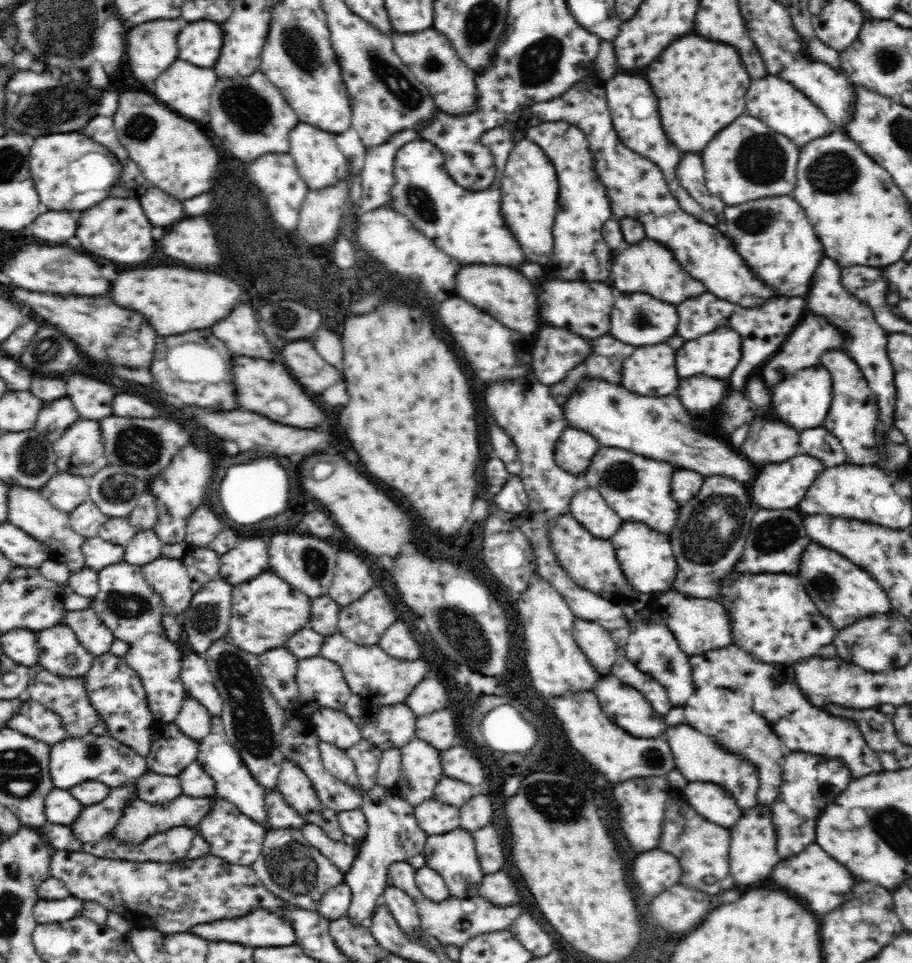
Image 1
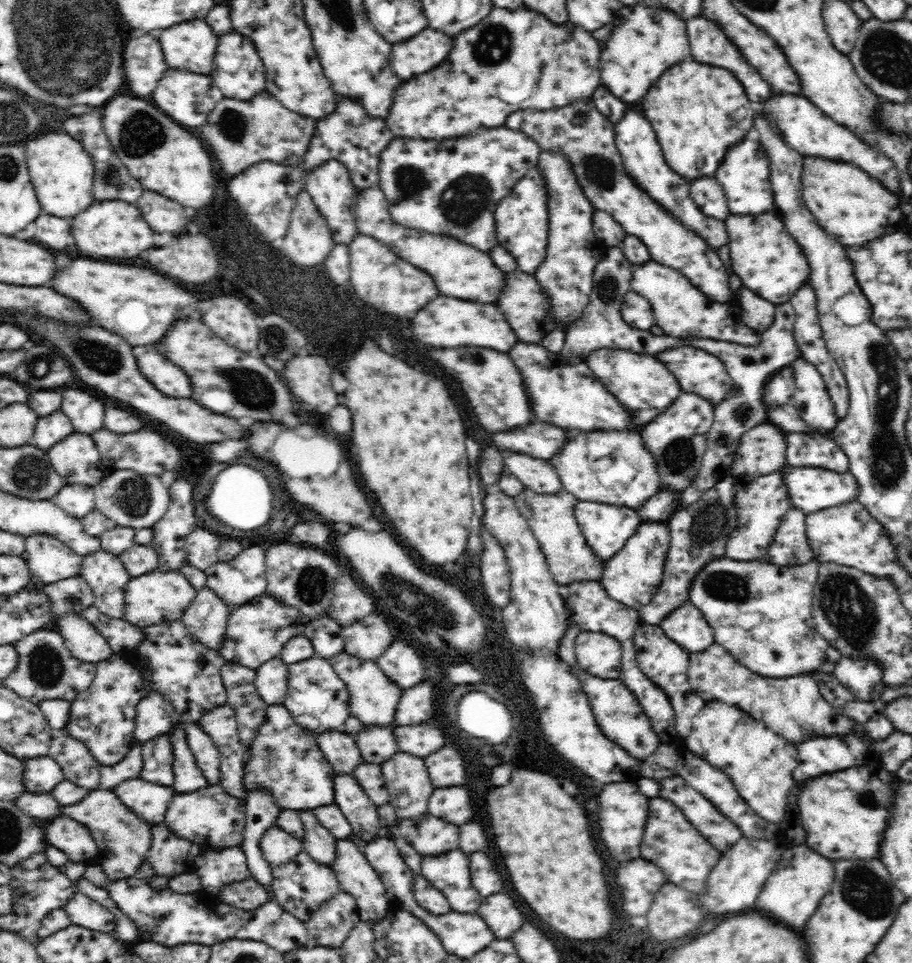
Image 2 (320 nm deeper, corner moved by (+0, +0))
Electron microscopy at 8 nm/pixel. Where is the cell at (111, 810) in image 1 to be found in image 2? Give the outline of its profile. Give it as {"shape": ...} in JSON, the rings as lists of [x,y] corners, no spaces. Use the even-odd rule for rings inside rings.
{"shape":[[[72,817],[53,818],[43,831],[47,845],[66,853],[72,862],[88,865],[98,854],[90,831]]]}

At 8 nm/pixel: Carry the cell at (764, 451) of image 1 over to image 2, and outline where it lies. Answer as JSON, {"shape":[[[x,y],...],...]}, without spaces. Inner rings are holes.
{"shape":[[[760,424],[741,436],[742,442],[736,449],[730,476],[766,476],[781,470],[786,464],[786,440],[777,426]]]}

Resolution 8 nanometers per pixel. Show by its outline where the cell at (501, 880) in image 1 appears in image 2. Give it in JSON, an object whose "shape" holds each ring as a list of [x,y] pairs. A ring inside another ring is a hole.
{"shape":[[[494,894],[484,898],[477,913],[483,918],[494,938],[504,940],[512,938],[518,928],[524,924],[522,912],[516,908],[514,900],[506,894]]]}

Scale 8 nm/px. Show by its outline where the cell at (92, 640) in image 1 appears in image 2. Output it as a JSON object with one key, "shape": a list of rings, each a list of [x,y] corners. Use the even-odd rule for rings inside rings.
{"shape":[[[63,616],[55,619],[53,626],[62,635],[66,648],[75,659],[96,664],[114,654],[108,641],[81,616]]]}

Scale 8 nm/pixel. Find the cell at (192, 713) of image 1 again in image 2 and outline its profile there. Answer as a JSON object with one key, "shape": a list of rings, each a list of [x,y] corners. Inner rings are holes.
{"shape":[[[186,723],[186,741],[194,753],[196,764],[200,767],[208,785],[219,785],[221,781],[220,757],[218,749],[210,736],[196,723]]]}

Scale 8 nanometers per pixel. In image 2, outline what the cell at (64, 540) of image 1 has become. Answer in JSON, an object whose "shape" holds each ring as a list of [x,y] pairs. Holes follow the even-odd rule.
{"shape":[[[50,535],[25,538],[24,558],[31,574],[48,585],[79,577],[83,556]]]}

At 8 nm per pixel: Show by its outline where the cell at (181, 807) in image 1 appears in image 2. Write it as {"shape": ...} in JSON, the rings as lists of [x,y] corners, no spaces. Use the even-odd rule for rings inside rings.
{"shape":[[[105,788],[90,791],[78,804],[58,806],[58,816],[72,817],[84,825],[98,847],[94,861],[103,867],[109,881],[136,876],[138,866],[147,858],[150,850],[151,824],[134,816],[116,795]]]}

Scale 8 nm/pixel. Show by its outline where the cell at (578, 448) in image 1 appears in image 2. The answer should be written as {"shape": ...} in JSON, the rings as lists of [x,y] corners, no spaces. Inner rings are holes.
{"shape":[[[540,421],[538,424],[526,424],[522,428],[496,432],[492,438],[504,451],[528,454],[549,462],[561,450],[566,434],[567,430]]]}

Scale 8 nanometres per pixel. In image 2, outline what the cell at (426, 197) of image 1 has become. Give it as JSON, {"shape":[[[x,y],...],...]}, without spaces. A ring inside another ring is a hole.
{"shape":[[[482,128],[458,138],[444,140],[395,137],[380,152],[379,187],[386,195],[393,220],[398,224],[432,234],[453,236],[482,252],[488,252],[498,244],[494,204],[508,196],[512,186],[529,174],[529,170],[537,164],[539,154],[540,148],[534,140],[510,128]]]}

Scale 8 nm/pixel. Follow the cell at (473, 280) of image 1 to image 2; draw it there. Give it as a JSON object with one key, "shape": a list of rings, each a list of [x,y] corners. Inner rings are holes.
{"shape":[[[378,187],[362,188],[354,207],[357,231],[385,244],[396,256],[428,273],[444,296],[454,296],[474,302],[496,302],[502,292],[504,272],[498,270],[486,252],[445,234],[432,234],[416,228],[402,226],[393,220],[383,190]]]}

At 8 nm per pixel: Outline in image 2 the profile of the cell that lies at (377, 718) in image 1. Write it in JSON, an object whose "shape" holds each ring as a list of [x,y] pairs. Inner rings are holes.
{"shape":[[[395,724],[387,727],[364,727],[356,734],[355,742],[363,762],[381,765],[398,752],[394,728]]]}

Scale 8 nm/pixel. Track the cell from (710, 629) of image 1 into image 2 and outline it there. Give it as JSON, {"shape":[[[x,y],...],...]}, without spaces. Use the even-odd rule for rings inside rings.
{"shape":[[[691,602],[674,608],[661,622],[666,636],[688,652],[700,652],[715,642],[712,628]]]}

